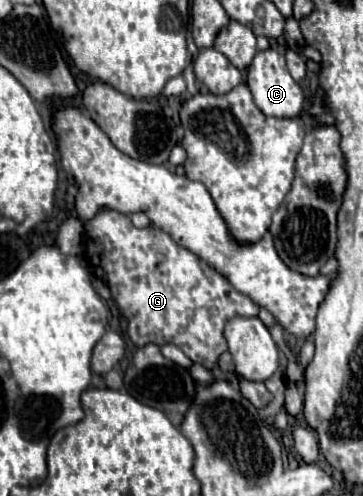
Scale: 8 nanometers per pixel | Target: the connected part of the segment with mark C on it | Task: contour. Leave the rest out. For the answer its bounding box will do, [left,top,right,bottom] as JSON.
[247,49,305,119]

